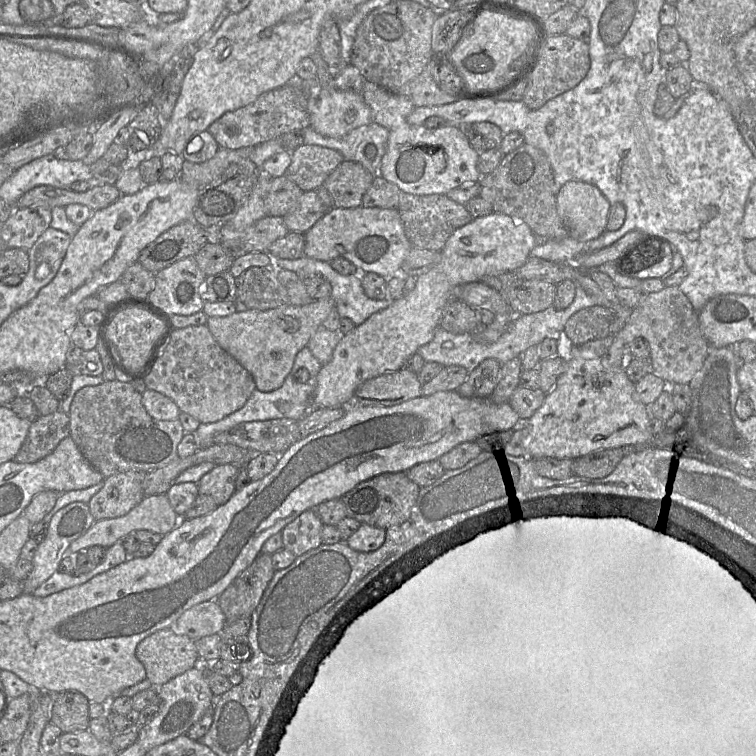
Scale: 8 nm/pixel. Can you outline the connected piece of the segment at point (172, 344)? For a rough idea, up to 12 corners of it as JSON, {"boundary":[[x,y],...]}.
{"boundary":[[206,325],[176,328],[144,381],[202,424],[240,409],[251,374]]}

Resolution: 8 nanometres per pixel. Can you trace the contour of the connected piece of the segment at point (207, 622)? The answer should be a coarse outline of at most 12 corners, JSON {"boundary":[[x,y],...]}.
{"boundary":[[216,600],[199,603],[171,624],[197,640],[220,634],[226,622]]}

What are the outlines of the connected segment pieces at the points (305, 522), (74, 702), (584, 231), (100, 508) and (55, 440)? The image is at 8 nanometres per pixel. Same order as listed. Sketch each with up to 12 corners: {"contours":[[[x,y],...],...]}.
{"contours":[[[315,510],[281,531],[283,549],[298,557],[322,544]],[[55,695],[50,723],[63,733],[89,728],[89,700]],[[568,181],[556,195],[572,238],[606,231],[610,202],[594,185]],[[145,471],[105,478],[88,503],[95,521],[122,517],[145,498]],[[40,415],[14,458],[35,463],[70,436],[69,415]]]}

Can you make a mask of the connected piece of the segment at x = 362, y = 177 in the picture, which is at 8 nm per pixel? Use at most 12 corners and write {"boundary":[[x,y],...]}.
{"boundary":[[344,160],[324,182],[336,208],[361,206],[375,176]]}

